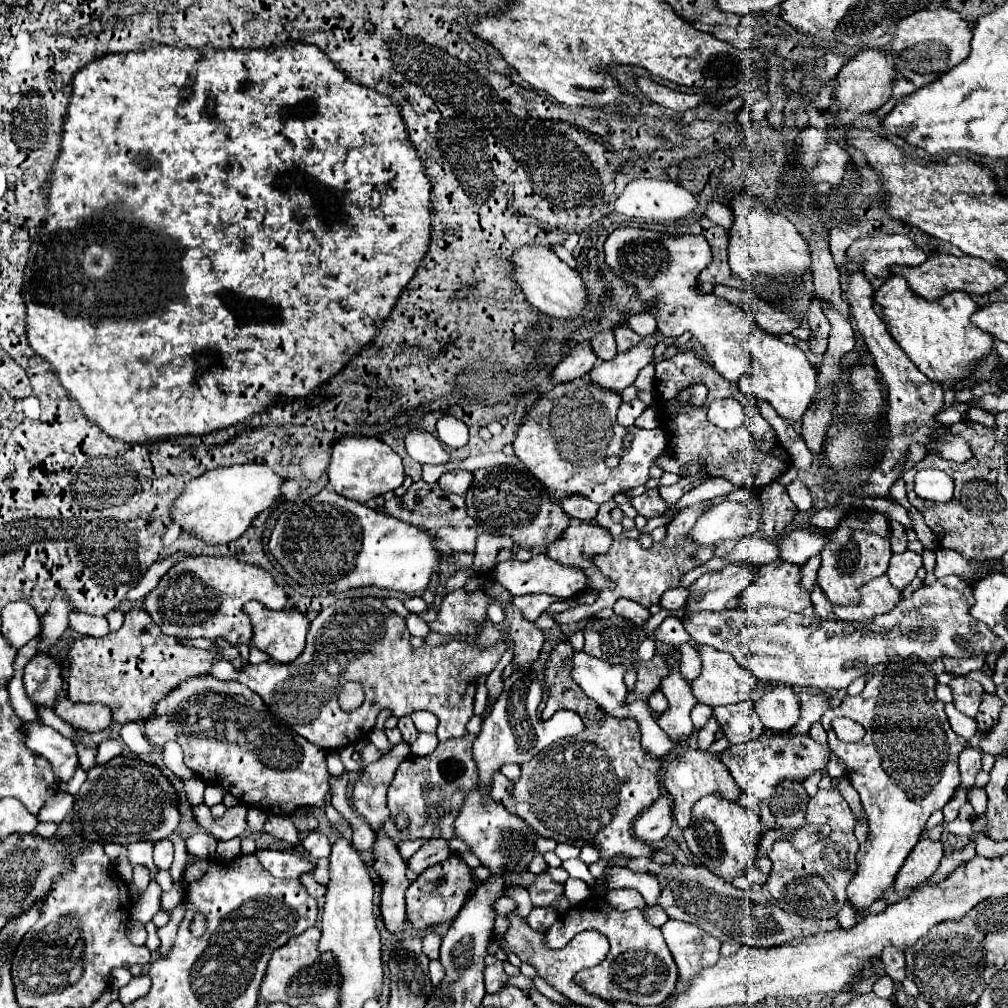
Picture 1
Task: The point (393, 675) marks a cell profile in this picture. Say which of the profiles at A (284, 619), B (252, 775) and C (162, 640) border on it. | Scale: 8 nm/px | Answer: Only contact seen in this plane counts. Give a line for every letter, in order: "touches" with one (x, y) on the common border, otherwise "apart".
A: touches (300, 654)
B: touches (269, 710)
C: touches (213, 664)

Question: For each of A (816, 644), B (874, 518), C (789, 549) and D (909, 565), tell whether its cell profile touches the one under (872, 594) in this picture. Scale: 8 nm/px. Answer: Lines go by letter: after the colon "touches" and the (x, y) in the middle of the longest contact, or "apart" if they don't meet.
A: touches (873, 617)
B: touches (858, 592)
C: apart
D: touches (891, 583)

